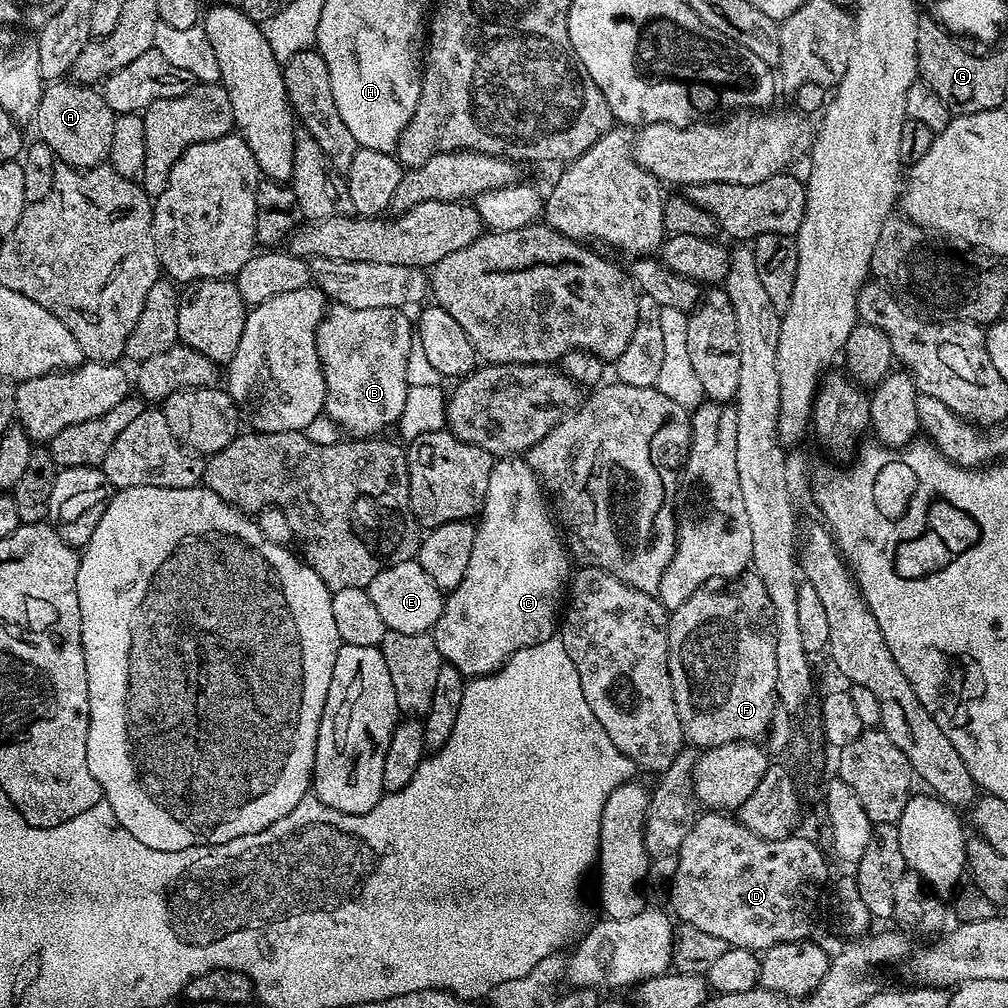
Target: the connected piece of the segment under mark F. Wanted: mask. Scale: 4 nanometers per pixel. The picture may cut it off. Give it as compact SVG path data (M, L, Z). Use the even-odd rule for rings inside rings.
M741 574L728 584L725 588L716 588L713 592L701 590L694 593L682 606L671 609L668 617L668 673L670 682L674 690L674 706L680 719L680 724L684 728L684 739L689 745L700 750L707 750L714 746L722 746L730 742L739 740L759 741L760 735L772 724L772 719L776 716L778 709L778 697L776 694L776 679L778 670L776 669L776 659L774 646L776 645L776 611L772 609L770 594L766 594L766 586L755 574Z

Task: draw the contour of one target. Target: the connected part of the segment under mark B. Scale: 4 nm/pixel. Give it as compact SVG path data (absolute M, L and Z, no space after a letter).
M333 303L331 307L325 311L324 320L318 328L316 341L318 342L318 356L320 358L320 369L324 371L326 378L326 402L324 403L324 412L328 417L340 425L345 433L351 434L356 438L372 438L380 432L383 428L390 429L397 423L399 416L402 414L403 406L406 401L406 394L408 390L408 382L406 378L407 358L412 348L414 347L414 324L410 319L408 321L409 313L399 308L379 308L378 310L354 310L350 306L342 306L341 304Z

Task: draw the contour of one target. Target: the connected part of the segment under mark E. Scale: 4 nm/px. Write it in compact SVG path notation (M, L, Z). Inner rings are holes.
M419 559L398 562L398 566L384 568L374 582L370 582L366 591L370 594L370 602L382 614L382 622L386 622L389 632L402 634L418 634L419 632L431 633L433 626L444 609L445 593L434 586L430 574L422 570Z

